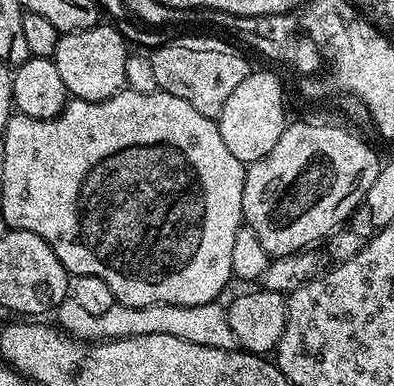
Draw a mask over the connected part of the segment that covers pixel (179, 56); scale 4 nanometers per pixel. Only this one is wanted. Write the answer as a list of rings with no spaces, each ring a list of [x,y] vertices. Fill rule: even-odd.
[[[181,38],[152,51],[149,59],[157,85],[164,93],[187,100],[195,112],[203,112],[203,116],[214,120],[221,115],[223,104],[227,104],[227,96],[251,73],[248,60],[221,38]]]

